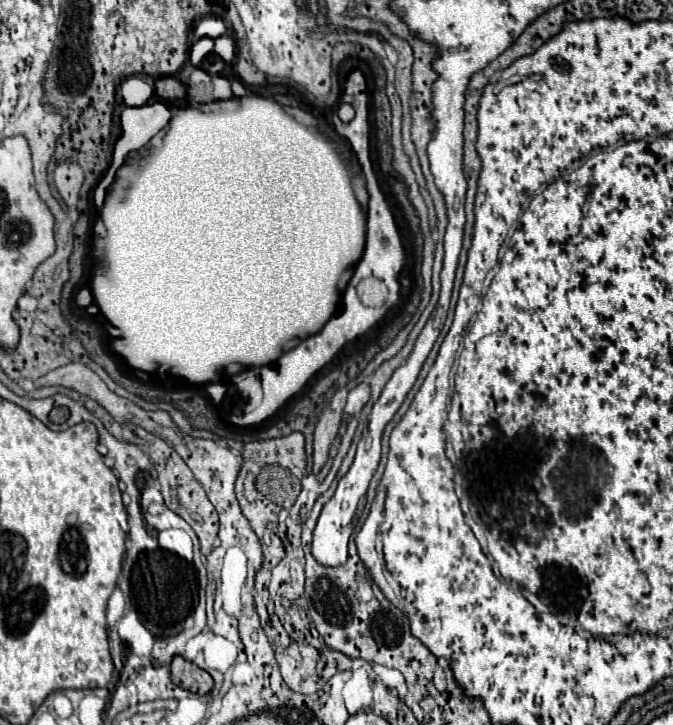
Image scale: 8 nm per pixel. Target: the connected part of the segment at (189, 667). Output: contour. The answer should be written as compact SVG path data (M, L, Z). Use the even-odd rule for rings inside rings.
M180 655L174 657L174 661L172 661L172 681L178 687L188 689L198 695L208 695L214 687L212 677L204 669L196 667L192 661L188 661Z

